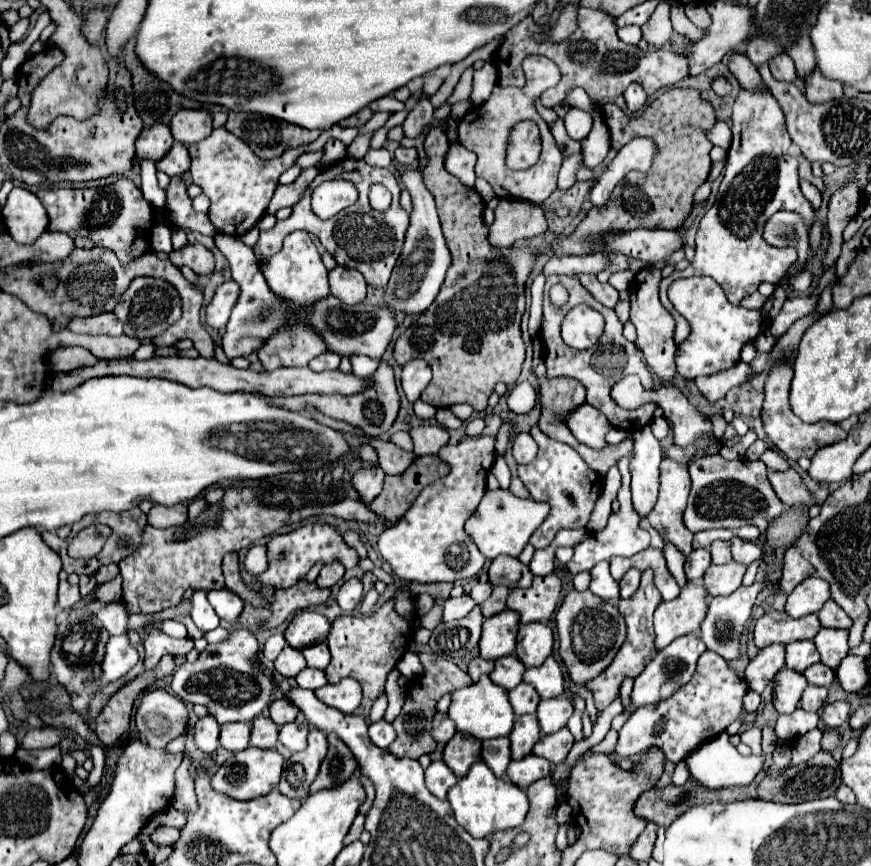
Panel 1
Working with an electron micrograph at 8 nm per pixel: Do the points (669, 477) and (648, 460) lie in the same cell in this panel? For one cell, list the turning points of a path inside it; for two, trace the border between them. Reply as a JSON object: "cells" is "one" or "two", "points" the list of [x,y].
{"cells":"two","points":[[646,520],[647,517],[652,513],[653,507],[657,504],[657,499],[659,496],[659,467],[662,463],[663,458]]}

